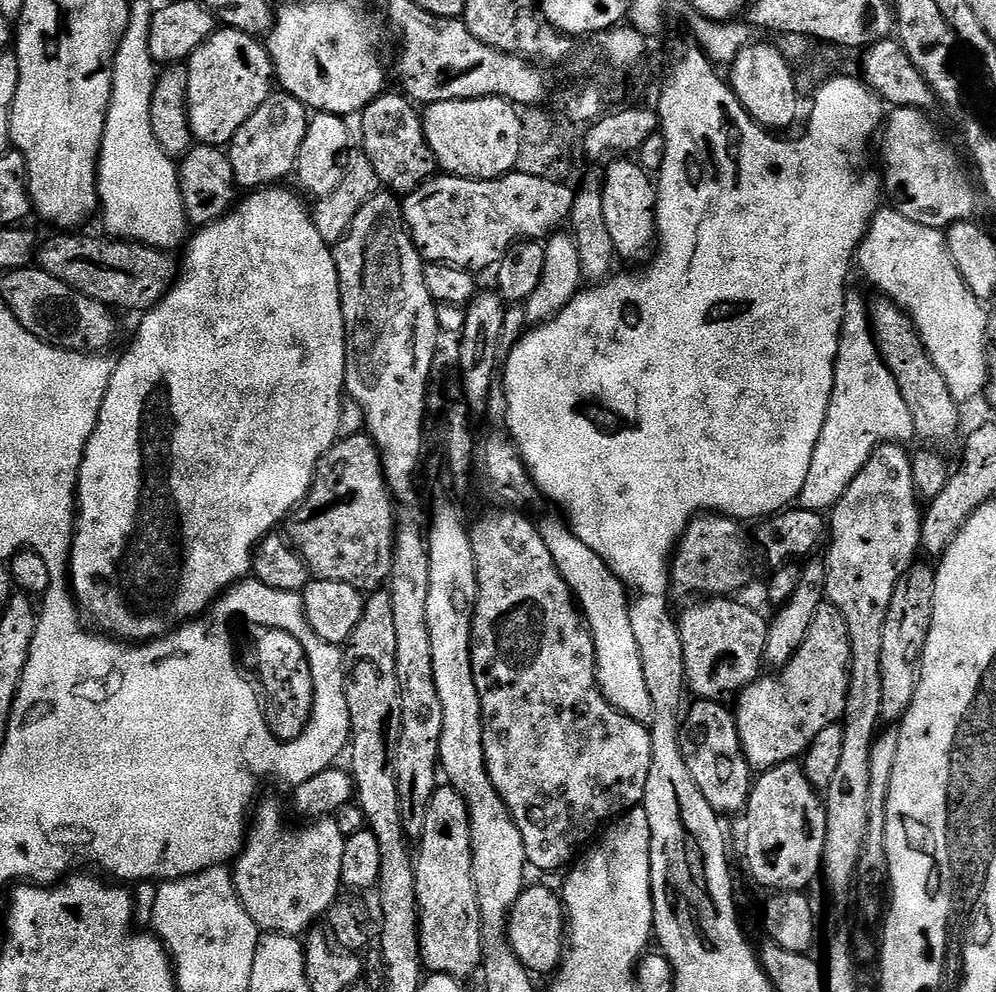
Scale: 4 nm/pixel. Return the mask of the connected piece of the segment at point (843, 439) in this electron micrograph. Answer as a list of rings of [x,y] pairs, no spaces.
[[[849,291],[844,298],[844,317],[828,417],[810,462],[810,474],[798,497],[799,507],[827,513],[843,499],[850,484],[858,478],[881,444],[908,442],[911,436],[916,435],[912,407],[903,397],[896,375],[880,356],[876,337],[872,334],[869,305],[866,300],[864,304],[858,293]]]

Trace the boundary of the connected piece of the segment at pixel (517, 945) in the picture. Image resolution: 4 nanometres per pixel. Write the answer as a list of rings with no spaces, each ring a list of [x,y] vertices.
[[[544,884],[525,887],[510,917],[510,943],[529,972],[555,973],[566,955],[566,909],[564,901]]]

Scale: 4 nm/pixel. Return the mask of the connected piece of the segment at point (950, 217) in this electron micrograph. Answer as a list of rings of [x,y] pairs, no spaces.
[[[893,107],[891,111],[887,113],[886,123],[882,128],[882,140],[884,136],[884,164],[882,163],[883,168],[883,177],[886,183],[886,188],[889,193],[893,192],[896,196],[901,196],[904,199],[904,205],[902,205],[903,211],[907,213],[907,215],[911,216],[912,219],[917,220],[920,224],[925,224],[926,226],[930,226],[931,228],[938,228],[941,230],[947,230],[951,224],[957,224],[959,220],[971,220],[977,214],[976,212],[976,192],[978,196],[978,188],[974,183],[972,185],[972,180],[968,177],[968,172],[964,169],[964,164],[960,161],[960,156],[955,152],[954,149],[948,145],[948,140],[943,136],[942,133],[936,129],[936,124],[934,121],[928,117],[929,113],[922,108],[898,108]]]

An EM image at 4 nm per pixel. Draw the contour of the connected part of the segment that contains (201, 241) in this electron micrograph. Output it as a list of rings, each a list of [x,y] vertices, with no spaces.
[[[269,186],[269,187],[266,187],[266,188],[262,188],[262,189],[259,189],[259,190],[256,190],[256,191],[253,191],[253,192],[252,192],[252,193],[251,193],[251,194],[248,194],[248,195],[245,195],[245,196],[248,196],[248,197],[246,197],[246,198],[245,198],[245,200],[244,200],[244,197],[243,197],[243,199],[241,199],[241,200],[240,200],[240,201],[239,201],[239,203],[237,203],[237,204],[236,204],[236,205],[235,205],[235,207],[233,207],[233,209],[232,209],[232,211],[231,211],[231,212],[229,212],[229,213],[228,213],[228,215],[227,215],[227,216],[223,216],[223,217],[222,217],[222,218],[221,218],[221,220],[215,220],[215,222],[213,222],[213,224],[206,224],[206,225],[203,225],[203,227],[201,227],[201,228],[200,228],[200,229],[199,229],[199,231],[197,231],[197,232],[200,232],[200,233],[198,233],[198,234],[197,234],[197,236],[196,236],[196,233],[195,233],[195,235],[193,235],[193,236],[192,236],[192,237],[191,237],[191,239],[189,239],[189,240],[188,240],[188,241],[187,241],[187,244],[186,244],[186,247],[185,247],[185,248],[184,248],[184,249],[183,249],[183,251],[184,251],[184,250],[185,250],[185,252],[184,252],[184,260],[183,260],[183,256],[182,256],[182,263],[181,263],[181,264],[180,264],[180,265],[179,265],[179,268],[178,268],[178,275],[177,275],[177,278],[176,278],[176,283],[175,283],[175,284],[173,284],[173,286],[172,286],[172,288],[171,288],[171,290],[169,290],[169,291],[168,291],[168,292],[167,292],[167,293],[166,293],[166,294],[165,294],[165,295],[164,295],[164,297],[163,297],[163,298],[161,298],[161,299],[160,299],[160,300],[159,300],[159,301],[158,301],[158,303],[157,303],[157,304],[156,304],[156,305],[154,305],[154,307],[152,307],[152,308],[150,308],[150,309],[148,309],[148,311],[147,311],[147,312],[145,312],[145,313],[143,313],[143,315],[141,315],[141,316],[140,316],[140,317],[139,317],[139,320],[140,320],[140,329],[138,329],[138,330],[137,330],[137,332],[136,332],[136,341],[134,341],[134,342],[133,342],[133,344],[132,344],[132,349],[130,349],[130,350],[129,350],[129,352],[128,352],[128,353],[126,353],[126,354],[125,354],[125,356],[124,356],[124,357],[122,357],[122,358],[121,358],[121,357],[119,357],[119,359],[117,359],[117,360],[116,360],[116,369],[115,369],[115,370],[114,370],[114,374],[113,374],[113,375],[112,375],[112,377],[111,377],[111,378],[110,378],[110,386],[109,386],[109,387],[108,387],[108,389],[107,389],[107,390],[106,390],[106,398],[105,398],[105,399],[104,399],[104,401],[103,401],[103,402],[102,402],[102,410],[101,410],[101,411],[100,411],[100,417],[99,417],[99,418],[98,418],[98,422],[97,422],[97,423],[96,423],[96,425],[95,425],[95,426],[94,426],[94,434],[90,434],[90,442],[86,442],[86,446],[85,446],[85,447],[84,447],[84,457],[83,457],[83,458],[82,458],[82,466],[81,466],[81,467],[80,467],[80,473],[79,473],[79,474],[78,474],[78,486],[77,486],[77,487],[76,487],[76,532],[75,532],[75,533],[74,533],[74,535],[73,535],[73,536],[72,536],[72,557],[71,557],[71,558],[70,558],[70,562],[69,562],[69,563],[68,563],[68,575],[69,575],[69,577],[70,577],[70,587],[71,587],[71,590],[72,590],[72,595],[73,595],[73,596],[75,596],[75,597],[76,597],[76,602],[77,602],[77,604],[79,604],[79,605],[80,605],[80,607],[81,607],[81,609],[83,609],[83,611],[84,611],[84,612],[85,612],[85,613],[87,613],[87,615],[88,615],[88,616],[89,616],[89,617],[91,617],[91,616],[90,616],[90,615],[92,615],[92,616],[93,616],[93,618],[94,618],[94,619],[96,619],[96,624],[97,624],[97,625],[96,625],[96,624],[95,624],[95,627],[96,627],[96,628],[97,628],[97,629],[99,629],[99,631],[100,631],[100,632],[101,632],[101,633],[104,633],[104,634],[107,634],[107,635],[108,635],[108,636],[109,636],[109,637],[112,637],[112,638],[115,638],[115,639],[117,639],[117,640],[119,640],[119,641],[121,641],[121,642],[147,642],[147,641],[150,641],[150,640],[159,640],[159,639],[161,639],[161,638],[163,638],[163,637],[165,637],[165,636],[167,636],[167,635],[168,635],[168,633],[170,633],[170,632],[175,632],[175,631],[176,631],[176,629],[177,629],[177,628],[179,628],[179,627],[180,627],[180,625],[181,625],[181,624],[186,624],[186,623],[188,623],[188,621],[189,621],[189,620],[195,620],[195,619],[196,619],[196,617],[198,617],[198,616],[203,616],[203,615],[204,615],[204,613],[205,613],[205,612],[207,612],[207,611],[208,611],[208,609],[209,609],[209,608],[211,608],[211,607],[212,607],[212,603],[213,603],[213,602],[214,602],[214,601],[215,601],[215,600],[218,600],[218,599],[220,599],[220,597],[221,597],[221,596],[223,596],[223,595],[224,595],[224,593],[225,593],[225,592],[227,592],[227,591],[228,591],[228,589],[229,589],[229,588],[231,588],[231,587],[232,587],[232,585],[234,585],[234,584],[239,584],[239,583],[240,583],[240,581],[241,581],[241,580],[243,580],[243,579],[245,579],[245,577],[247,577],[247,576],[248,576],[248,575],[249,575],[249,573],[251,573],[251,571],[252,571],[252,551],[253,551],[253,550],[255,550],[255,549],[256,549],[256,546],[257,546],[257,544],[259,544],[259,543],[260,543],[260,540],[261,540],[261,539],[262,539],[262,537],[264,537],[264,536],[267,536],[267,535],[269,535],[269,533],[271,533],[271,532],[272,532],[272,531],[273,531],[273,529],[275,529],[275,528],[272,528],[272,527],[274,527],[274,526],[275,526],[275,524],[280,524],[280,525],[283,525],[283,524],[284,524],[284,523],[285,523],[285,521],[287,521],[287,519],[288,519],[288,517],[289,517],[289,516],[291,516],[291,514],[292,514],[292,512],[293,512],[293,511],[294,511],[294,510],[295,510],[295,509],[296,509],[296,507],[298,507],[298,505],[300,505],[300,504],[301,504],[301,502],[302,502],[302,501],[304,501],[304,499],[305,499],[305,498],[306,498],[306,494],[307,494],[307,493],[308,493],[308,491],[309,491],[309,490],[310,490],[310,486],[311,486],[311,485],[312,485],[312,479],[313,479],[313,478],[314,478],[314,474],[315,474],[315,473],[316,473],[316,467],[317,467],[317,466],[318,466],[318,462],[319,462],[319,461],[320,461],[320,459],[322,459],[322,457],[324,457],[324,455],[326,455],[326,454],[327,454],[327,452],[329,452],[329,450],[331,450],[331,448],[333,448],[333,447],[334,447],[334,445],[336,445],[336,442],[337,442],[337,439],[338,439],[338,437],[339,437],[339,436],[340,436],[340,407],[341,407],[341,406],[342,406],[342,402],[343,402],[343,401],[344,401],[344,399],[346,399],[346,393],[345,393],[345,390],[344,390],[344,375],[345,375],[345,374],[346,374],[346,350],[347,350],[347,349],[348,349],[348,347],[347,347],[347,346],[346,346],[346,338],[345,338],[345,337],[344,337],[344,319],[343,319],[343,318],[342,318],[342,302],[341,302],[341,301],[340,301],[340,287],[339,287],[339,286],[338,286],[338,270],[337,270],[337,269],[336,269],[336,263],[335,263],[335,262],[334,262],[334,258],[333,258],[333,257],[332,257],[332,254],[333,254],[333,249],[332,249],[332,248],[331,248],[331,247],[330,247],[330,245],[329,245],[329,244],[327,244],[327,243],[326,243],[326,242],[325,242],[325,241],[324,241],[324,240],[323,240],[323,238],[322,238],[322,236],[321,236],[321,234],[319,234],[319,232],[318,232],[318,230],[317,230],[317,229],[316,229],[316,228],[315,228],[315,222],[314,222],[314,221],[313,221],[313,220],[312,220],[312,213],[311,213],[311,211],[310,211],[310,208],[309,208],[309,205],[308,205],[308,204],[307,204],[307,206],[306,206],[306,205],[304,205],[304,204],[303,204],[303,202],[302,202],[302,201],[300,201],[300,200],[299,200],[299,198],[298,198],[298,197],[296,197],[296,196],[295,196],[295,194],[294,194],[294,193],[292,193],[292,192],[291,192],[291,190],[290,190],[290,189],[288,189],[288,188],[284,188],[284,187],[288,187],[288,186]]]

